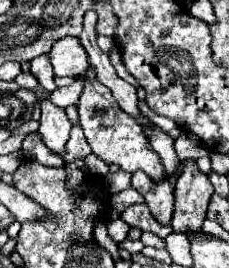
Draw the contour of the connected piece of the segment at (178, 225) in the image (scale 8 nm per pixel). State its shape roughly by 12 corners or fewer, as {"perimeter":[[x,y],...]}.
{"perimeter":[[195,160],[175,184],[173,232],[201,230],[213,194]]}

